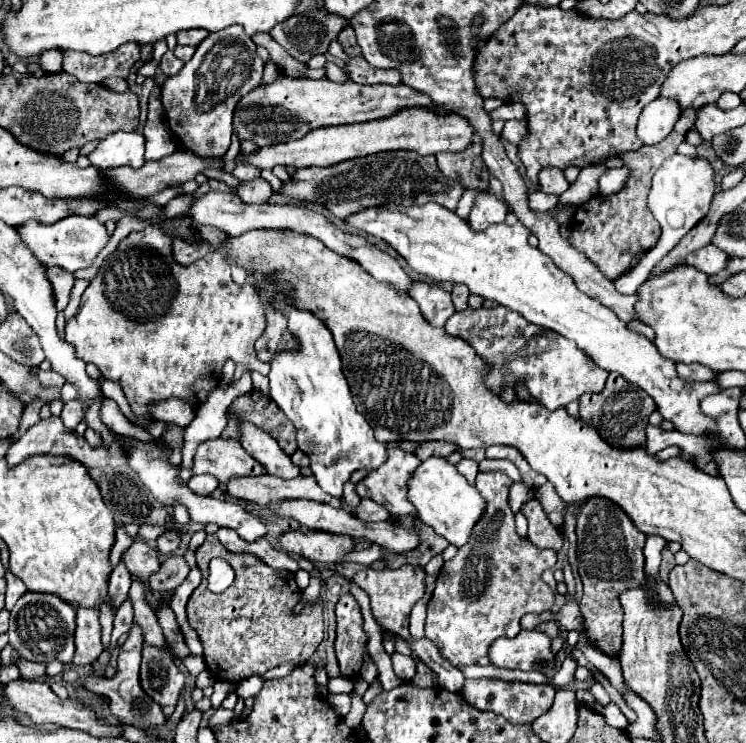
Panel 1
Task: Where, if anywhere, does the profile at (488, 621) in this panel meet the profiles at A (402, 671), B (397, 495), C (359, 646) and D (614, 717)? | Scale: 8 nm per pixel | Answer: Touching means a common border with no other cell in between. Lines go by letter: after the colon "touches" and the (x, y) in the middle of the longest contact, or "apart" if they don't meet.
A: apart
B: apart
C: apart
D: apart

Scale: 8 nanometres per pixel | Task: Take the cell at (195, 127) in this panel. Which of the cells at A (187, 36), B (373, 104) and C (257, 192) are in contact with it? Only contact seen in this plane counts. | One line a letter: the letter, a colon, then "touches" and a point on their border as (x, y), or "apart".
A: touches (202, 40)
B: touches (236, 105)
C: apart

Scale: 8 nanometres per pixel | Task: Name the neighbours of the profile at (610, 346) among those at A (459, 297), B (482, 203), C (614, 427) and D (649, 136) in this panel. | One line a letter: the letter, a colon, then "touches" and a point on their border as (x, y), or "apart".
A: touches (463, 284)
B: touches (482, 229)
C: touches (636, 386)
D: apart

